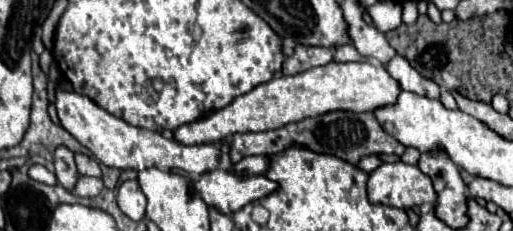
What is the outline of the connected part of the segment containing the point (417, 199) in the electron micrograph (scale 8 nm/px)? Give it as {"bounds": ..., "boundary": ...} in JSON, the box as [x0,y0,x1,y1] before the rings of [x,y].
{"bounds":[368,162,436,208],"boundary":[[[404,162],[380,164],[372,170],[368,176],[368,194],[370,202],[394,208],[412,208],[422,202],[436,202],[432,180],[424,176],[418,166]]]}

